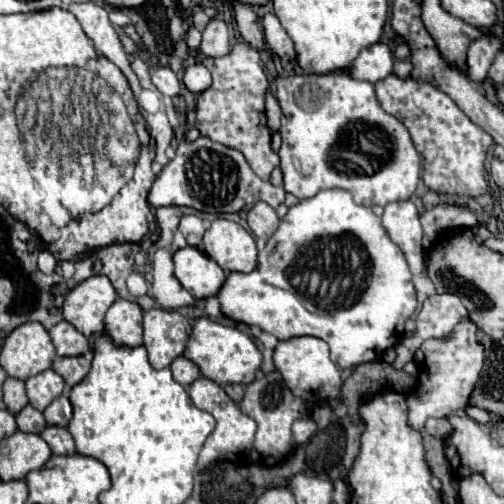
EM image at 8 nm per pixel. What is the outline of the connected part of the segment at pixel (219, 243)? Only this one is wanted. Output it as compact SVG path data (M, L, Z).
M217 217L203 236L205 252L225 272L251 272L257 267L258 252L267 240L258 239L251 228L246 230L231 220Z

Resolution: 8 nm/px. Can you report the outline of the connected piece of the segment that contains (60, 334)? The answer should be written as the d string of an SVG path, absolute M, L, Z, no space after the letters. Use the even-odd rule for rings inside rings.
M65 320L55 324L49 330L49 334L51 334L51 340L53 340L59 356L81 356L89 350L87 338L81 332L77 332L77 328Z

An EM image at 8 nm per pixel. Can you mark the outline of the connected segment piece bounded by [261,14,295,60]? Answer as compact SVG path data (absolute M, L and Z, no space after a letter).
M265 14L263 20L263 32L265 32L265 40L267 40L267 46L279 56L279 58L285 58L285 60L295 60L295 46L291 42L291 38L287 36L287 32L283 30L283 26L279 24L277 16L275 14Z

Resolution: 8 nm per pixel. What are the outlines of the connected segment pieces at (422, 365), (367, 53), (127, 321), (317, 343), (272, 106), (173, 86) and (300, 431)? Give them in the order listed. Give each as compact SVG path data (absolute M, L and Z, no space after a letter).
M471 320L461 322L455 328L455 334L447 340L427 340L415 352L415 364L419 368L419 384L425 384L417 396L409 396L409 424L415 430L421 430L425 420L431 416L449 416L461 412L469 394L473 392L477 380L481 378L483 362L485 362L485 346L477 342L477 324Z
M373 44L355 58L353 68L349 70L353 78L367 80L367 82L379 82L387 78L393 72L393 52L387 44Z
M117 298L105 314L105 330L121 346L143 344L143 310L139 304Z
M297 336L291 340L279 340L273 352L275 368L281 372L283 382L291 388L295 396L303 396L311 400L327 400L331 406L339 404L339 390L341 390L341 376L339 368L329 358L329 346L315 336Z
M267 94L267 124L271 128L271 134L279 130L279 118L281 118L281 108L277 104L277 98Z
M153 68L151 80L161 94L165 94L165 96L179 94L179 78L171 68Z
M309 418L295 420L295 424L293 424L293 438L295 438L297 444L305 444L315 434L315 430L317 430L317 426L315 426L313 420L309 420Z

